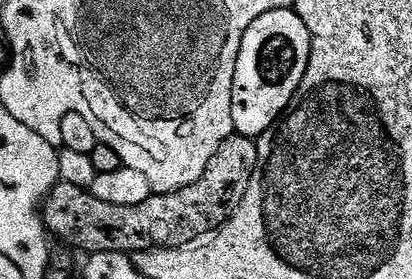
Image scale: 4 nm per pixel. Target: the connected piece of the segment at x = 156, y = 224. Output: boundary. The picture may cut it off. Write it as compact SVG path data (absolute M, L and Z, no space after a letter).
M234 134L223 142L217 153L213 153L213 161L209 161L205 173L196 183L168 195L153 193L148 199L141 201L141 205L109 205L109 201L97 201L90 189L60 181L43 200L43 223L54 238L56 235L61 242L91 255L134 256L137 251L154 251L157 247L185 247L210 236L229 222L241 205L258 167L258 142L254 138Z

